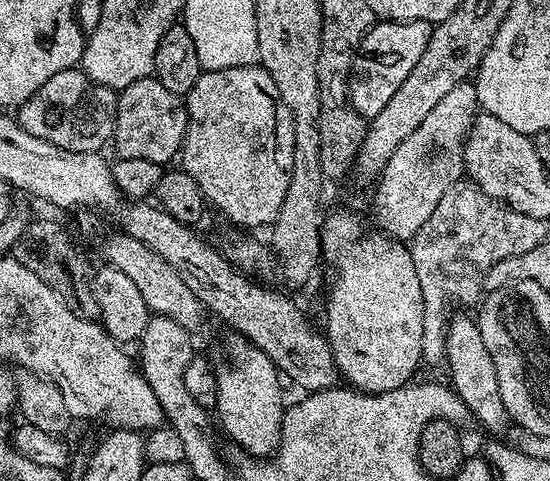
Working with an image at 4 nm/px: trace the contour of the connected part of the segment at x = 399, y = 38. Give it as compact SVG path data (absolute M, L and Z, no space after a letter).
M381 20L374 24L363 36L361 47L357 50L357 59L353 61L349 77L349 99L362 118L372 120L383 112L387 100L399 92L399 84L407 80L411 68L415 68L433 26L427 22L390 22Z

